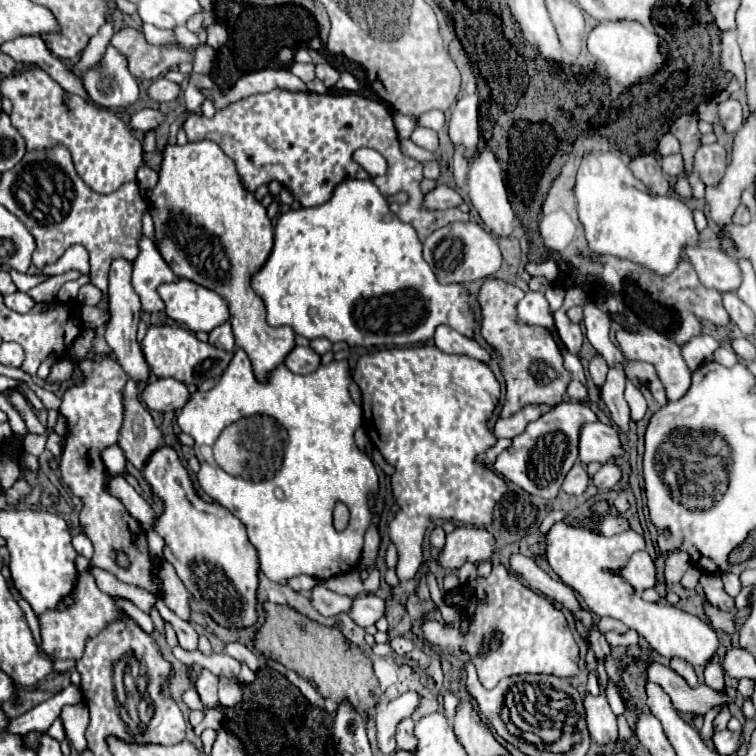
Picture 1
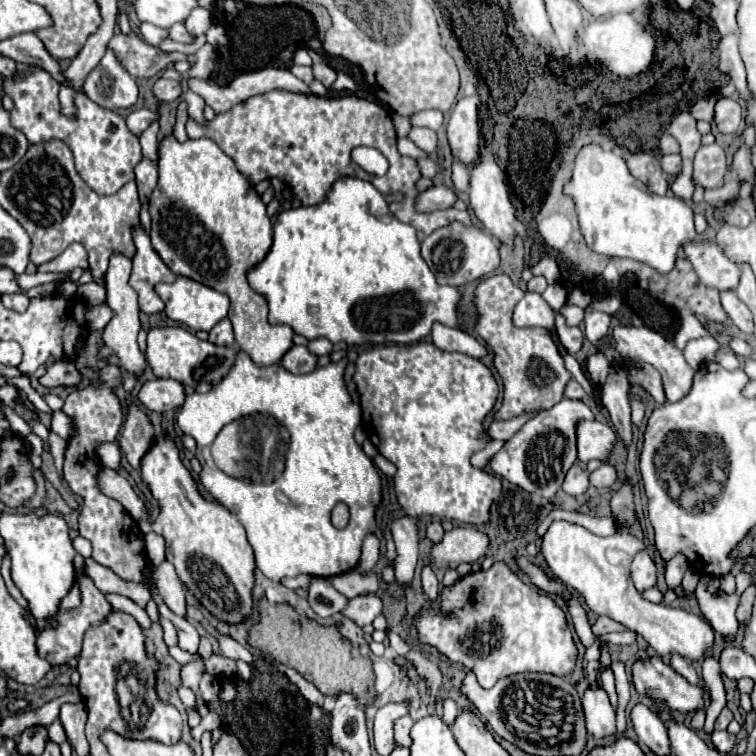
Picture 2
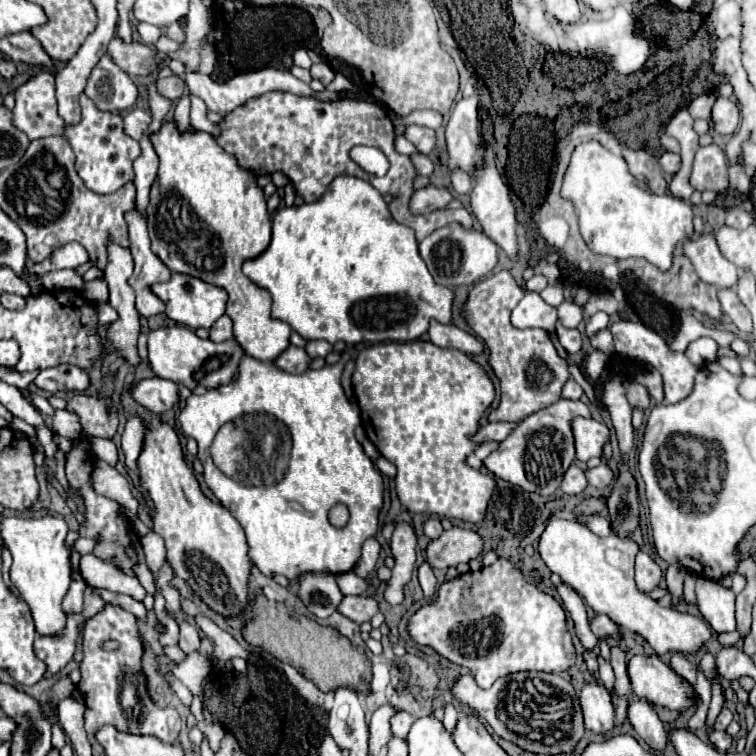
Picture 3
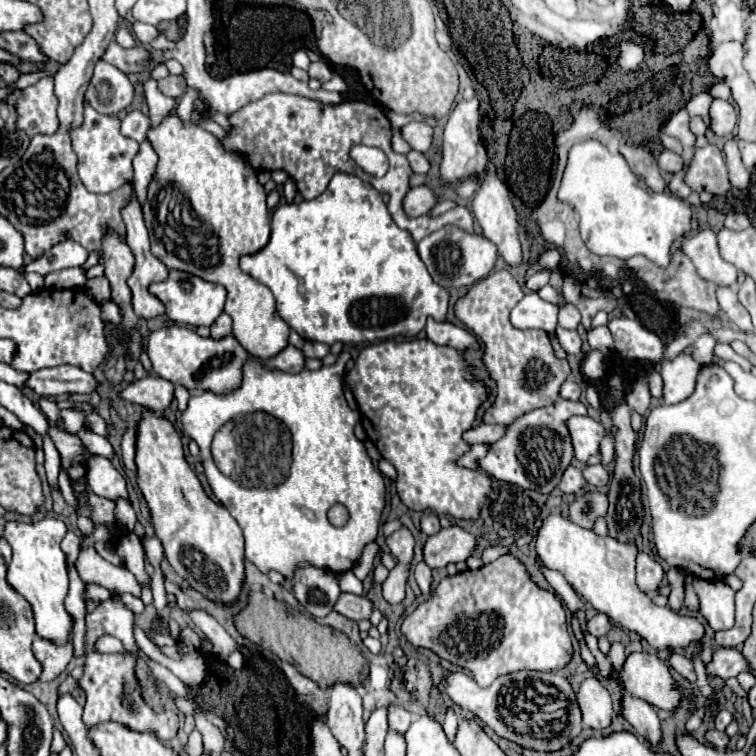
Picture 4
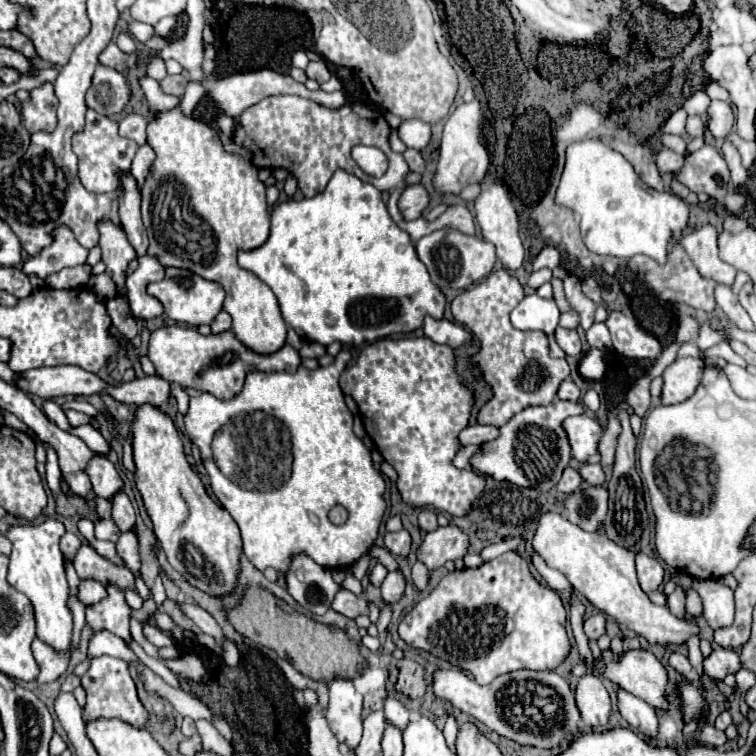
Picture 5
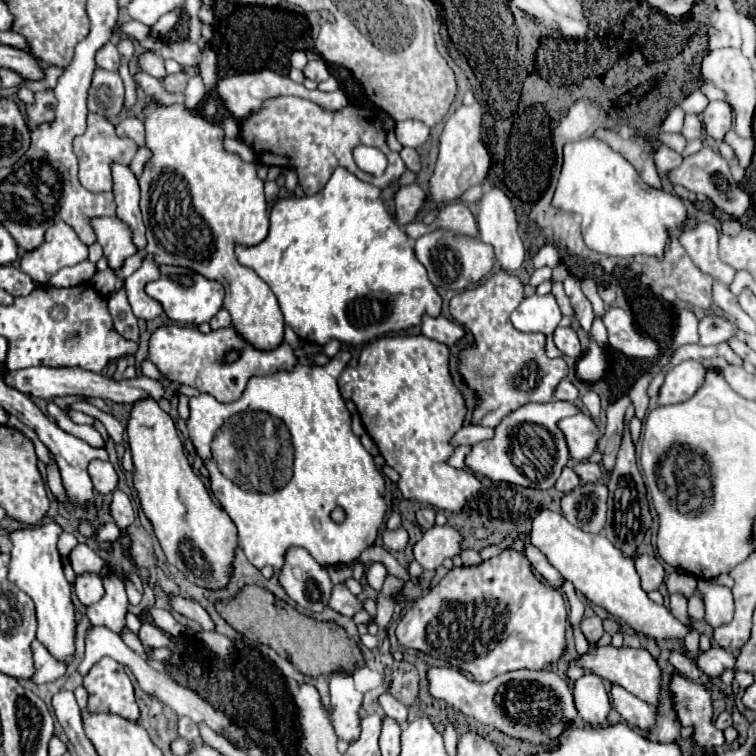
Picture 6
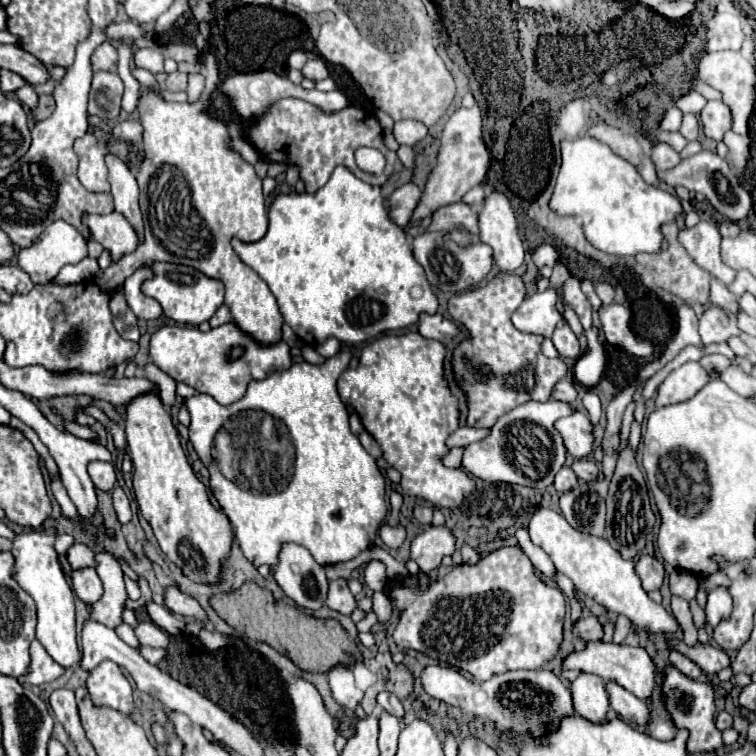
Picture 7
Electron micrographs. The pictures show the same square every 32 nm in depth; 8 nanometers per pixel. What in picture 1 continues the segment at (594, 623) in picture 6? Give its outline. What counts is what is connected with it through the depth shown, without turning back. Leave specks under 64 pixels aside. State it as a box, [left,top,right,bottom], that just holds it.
[598,618,628,634]

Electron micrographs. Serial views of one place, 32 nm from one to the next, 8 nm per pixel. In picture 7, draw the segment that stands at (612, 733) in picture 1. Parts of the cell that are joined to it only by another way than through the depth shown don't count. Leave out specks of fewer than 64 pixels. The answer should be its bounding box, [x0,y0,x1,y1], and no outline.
[572,672,610,724]

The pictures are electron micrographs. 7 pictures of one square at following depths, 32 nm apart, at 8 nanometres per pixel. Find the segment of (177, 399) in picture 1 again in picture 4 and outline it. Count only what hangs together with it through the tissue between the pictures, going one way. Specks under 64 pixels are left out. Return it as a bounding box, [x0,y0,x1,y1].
[122,376,174,414]

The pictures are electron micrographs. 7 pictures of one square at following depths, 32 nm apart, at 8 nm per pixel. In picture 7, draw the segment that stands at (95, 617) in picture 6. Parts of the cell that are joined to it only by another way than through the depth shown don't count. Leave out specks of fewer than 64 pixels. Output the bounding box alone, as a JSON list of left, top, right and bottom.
[90,550,128,628]

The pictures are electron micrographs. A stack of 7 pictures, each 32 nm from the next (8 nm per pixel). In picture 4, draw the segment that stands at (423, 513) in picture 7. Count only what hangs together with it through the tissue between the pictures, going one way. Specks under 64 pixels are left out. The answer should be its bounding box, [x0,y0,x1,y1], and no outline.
[422,514,440,536]

